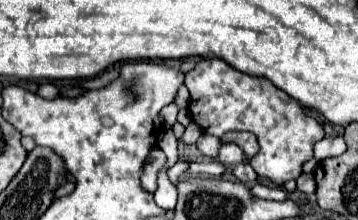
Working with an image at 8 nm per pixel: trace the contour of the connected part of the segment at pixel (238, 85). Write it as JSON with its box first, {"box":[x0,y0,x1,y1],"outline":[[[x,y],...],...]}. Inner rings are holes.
{"box":[185,57,325,185],"outline":[[[217,57],[201,59],[195,65],[195,69],[185,75],[185,85],[191,91],[191,105],[189,105],[191,119],[203,131],[207,131],[215,137],[221,137],[227,131],[251,131],[257,135],[261,149],[253,157],[253,169],[257,171],[257,175],[269,177],[275,185],[283,185],[289,179],[297,179],[301,175],[301,165],[313,157],[313,145],[325,137],[323,125],[315,117],[307,115],[299,107],[299,103],[293,101],[293,97],[289,97],[287,93],[277,89],[269,79],[241,73],[241,71],[233,69],[231,65],[227,65],[223,59],[217,59]]]}

